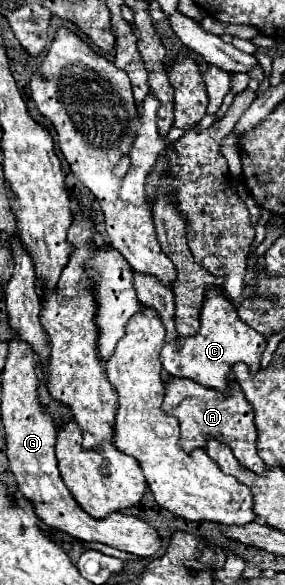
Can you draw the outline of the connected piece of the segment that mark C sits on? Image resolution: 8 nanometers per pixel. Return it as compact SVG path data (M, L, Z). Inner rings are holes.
M208 287L204 307L202 307L202 325L198 335L194 337L178 337L176 341L170 341L164 345L160 353L162 367L172 377L192 379L208 389L226 391L228 385L236 379L234 377L234 365L246 363L250 373L260 371L260 359L266 349L266 339L256 333L252 327L248 327L244 321L240 321L238 311L232 307L230 299L224 295L220 287Z

